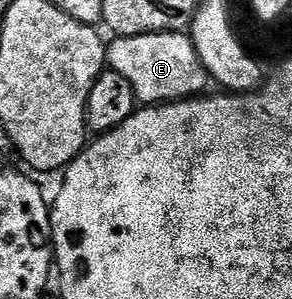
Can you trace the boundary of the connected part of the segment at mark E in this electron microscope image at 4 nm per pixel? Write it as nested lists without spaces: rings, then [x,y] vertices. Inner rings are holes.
[[[150,32],[140,36],[120,36],[107,44],[110,71],[121,74],[143,106],[190,100],[208,91],[209,77],[203,69],[190,35],[183,32]]]

